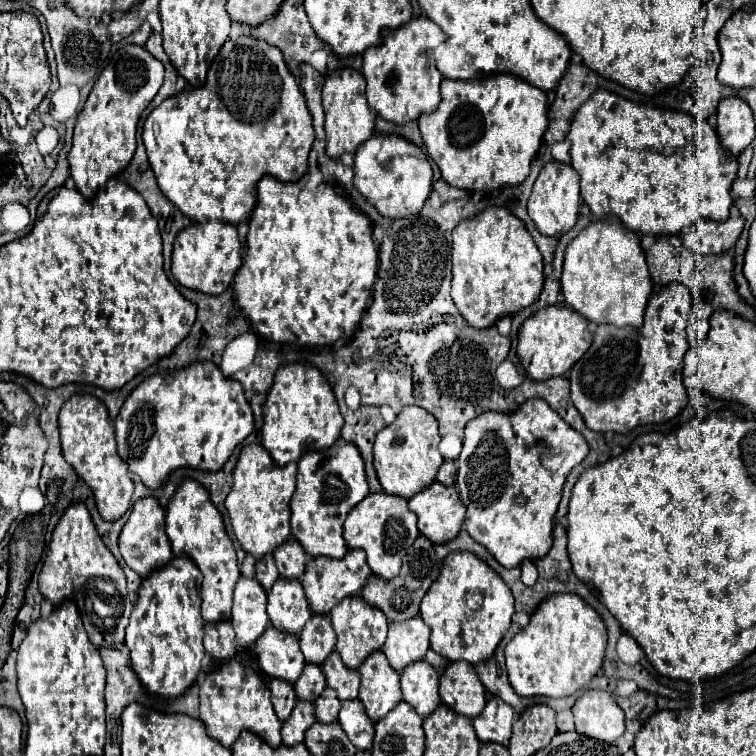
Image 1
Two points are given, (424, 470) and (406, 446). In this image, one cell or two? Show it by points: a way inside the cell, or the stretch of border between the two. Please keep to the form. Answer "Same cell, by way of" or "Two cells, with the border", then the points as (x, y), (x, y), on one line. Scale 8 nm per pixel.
Same cell, by way of (416, 456)

